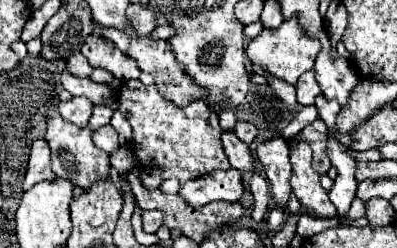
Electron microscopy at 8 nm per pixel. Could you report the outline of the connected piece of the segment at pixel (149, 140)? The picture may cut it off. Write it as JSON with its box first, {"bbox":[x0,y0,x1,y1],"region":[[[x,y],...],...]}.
{"bbox":[117,79,231,185],"region":[[[131,79],[131,81],[121,83],[119,93],[117,93],[117,105],[133,129],[131,151],[141,169],[157,169],[163,175],[163,179],[177,179],[183,185],[195,177],[205,177],[207,173],[211,173],[215,169],[231,167],[227,161],[227,155],[223,153],[223,145],[219,139],[221,137],[219,117],[215,117],[215,113],[211,113],[209,105],[205,101],[193,101],[187,107],[171,105],[159,93],[157,85],[143,85],[139,79]]]}

